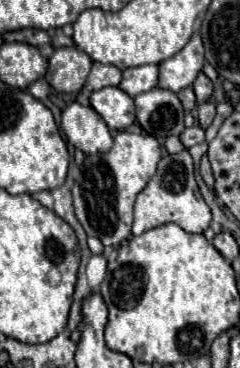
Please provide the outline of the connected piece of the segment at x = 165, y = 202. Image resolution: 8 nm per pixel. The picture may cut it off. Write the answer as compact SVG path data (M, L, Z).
M187 150L179 154L163 156L159 160L155 176L147 182L147 186L137 194L137 200L135 200L135 220L133 220L135 236L143 234L145 230L163 226L167 222L177 222L183 230L193 234L203 234L211 222L211 212L199 194L199 188L193 176L193 160Z

